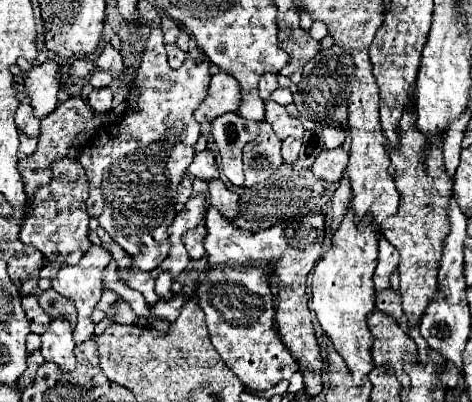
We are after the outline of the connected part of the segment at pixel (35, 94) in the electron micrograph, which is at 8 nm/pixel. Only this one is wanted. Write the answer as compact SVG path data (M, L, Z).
M45 59L39 67L31 67L29 75L23 79L27 95L31 97L31 107L35 109L35 115L41 119L47 113L51 113L59 103L59 65L55 59Z

